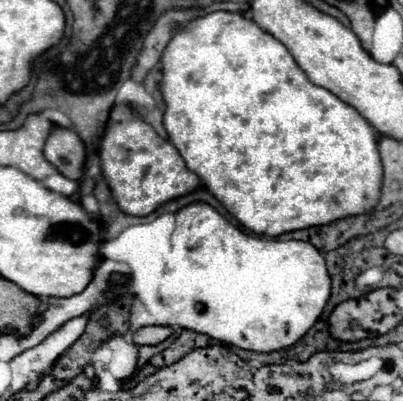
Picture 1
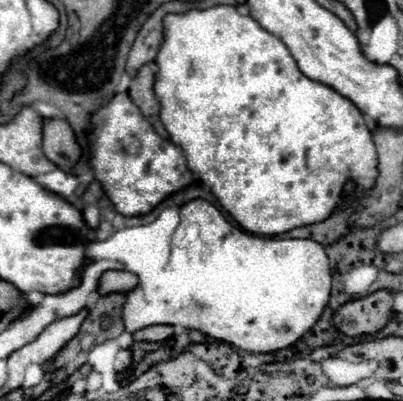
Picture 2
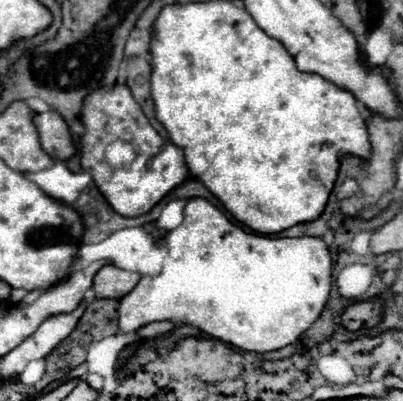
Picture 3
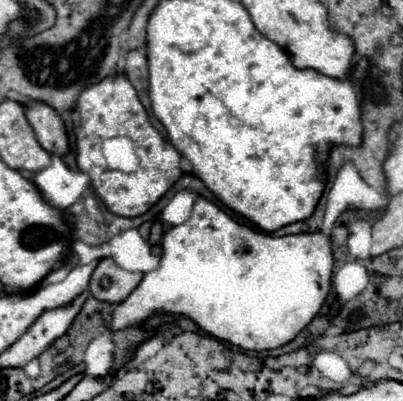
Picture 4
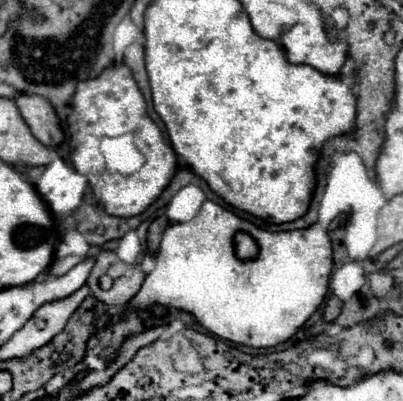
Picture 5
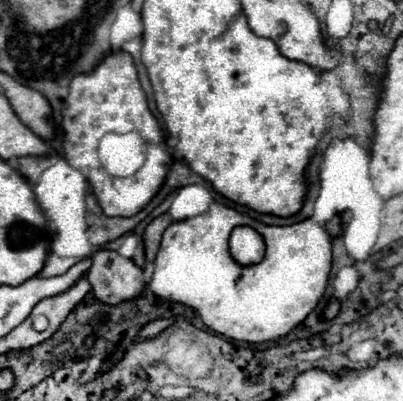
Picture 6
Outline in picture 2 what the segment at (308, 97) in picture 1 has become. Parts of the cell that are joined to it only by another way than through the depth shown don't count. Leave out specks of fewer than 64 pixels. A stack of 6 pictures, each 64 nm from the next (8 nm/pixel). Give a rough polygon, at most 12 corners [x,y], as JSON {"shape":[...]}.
{"shape":[[224,4],[166,14],[154,94],[260,236],[376,180],[362,112]]}

